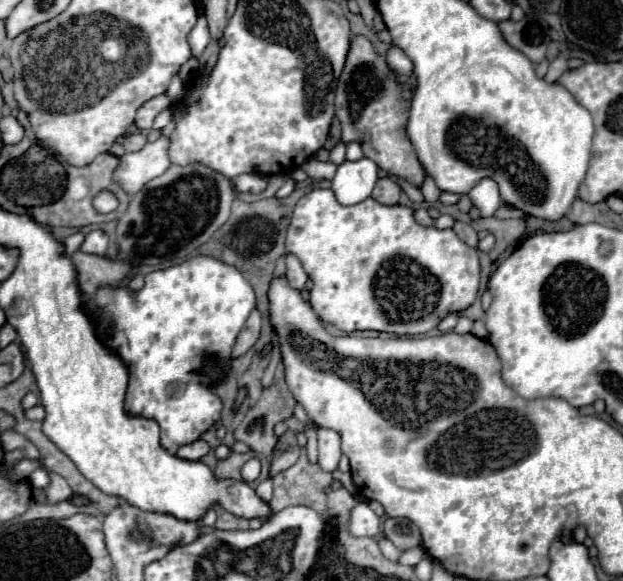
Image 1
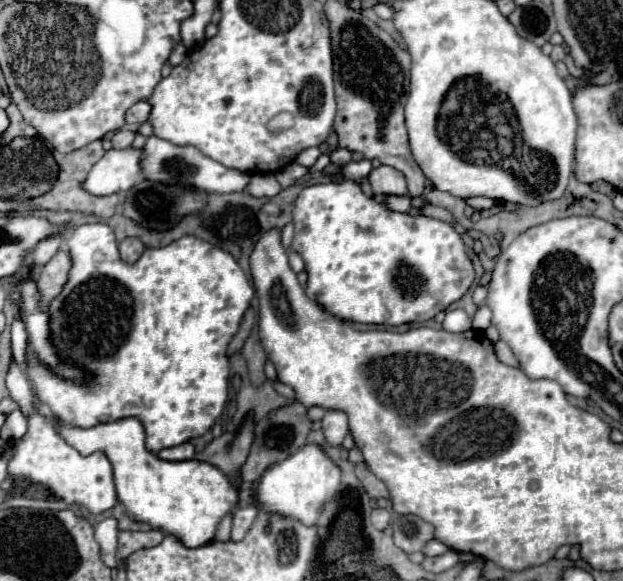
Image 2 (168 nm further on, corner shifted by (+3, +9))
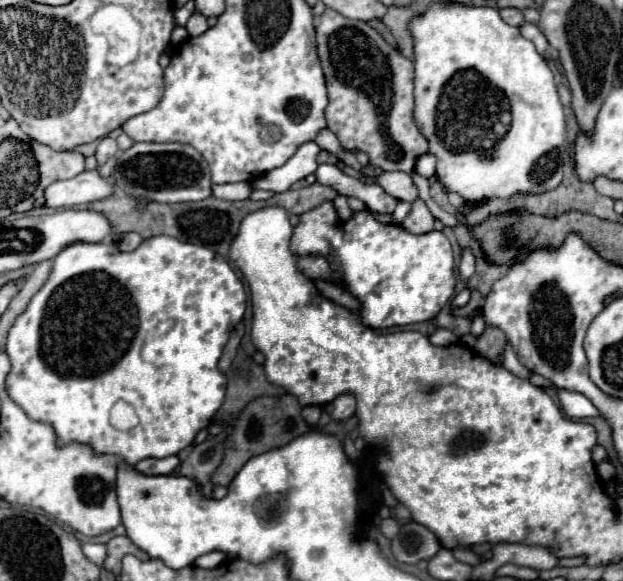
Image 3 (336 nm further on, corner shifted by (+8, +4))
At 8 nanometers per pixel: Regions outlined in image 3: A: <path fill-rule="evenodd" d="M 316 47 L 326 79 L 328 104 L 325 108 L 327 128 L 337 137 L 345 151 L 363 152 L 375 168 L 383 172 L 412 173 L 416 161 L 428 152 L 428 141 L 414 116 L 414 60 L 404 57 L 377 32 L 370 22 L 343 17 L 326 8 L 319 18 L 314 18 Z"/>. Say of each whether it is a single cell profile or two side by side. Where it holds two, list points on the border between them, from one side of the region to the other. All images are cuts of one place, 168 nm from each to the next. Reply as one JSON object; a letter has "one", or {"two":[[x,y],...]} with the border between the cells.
{"A":"one"}

